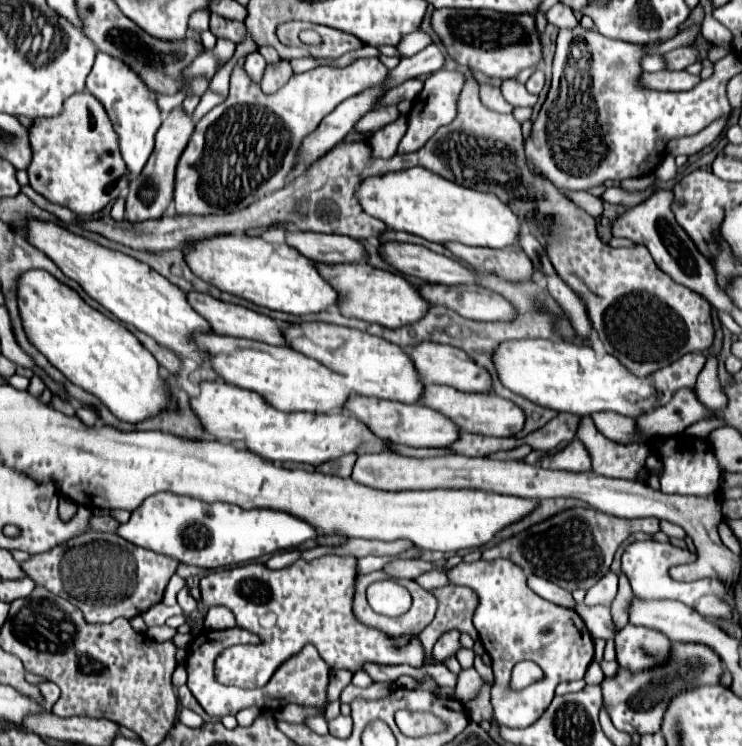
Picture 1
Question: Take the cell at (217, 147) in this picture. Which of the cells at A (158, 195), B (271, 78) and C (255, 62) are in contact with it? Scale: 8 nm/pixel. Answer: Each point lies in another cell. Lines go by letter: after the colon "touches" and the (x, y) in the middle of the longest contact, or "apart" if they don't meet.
A: touches (178, 160)
B: touches (274, 92)
C: touches (249, 76)

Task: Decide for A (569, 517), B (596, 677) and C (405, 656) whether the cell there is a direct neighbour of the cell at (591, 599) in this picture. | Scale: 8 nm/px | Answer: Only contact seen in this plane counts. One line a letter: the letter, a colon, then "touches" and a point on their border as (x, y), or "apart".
A: touches (599, 580)
B: apart
C: apart

